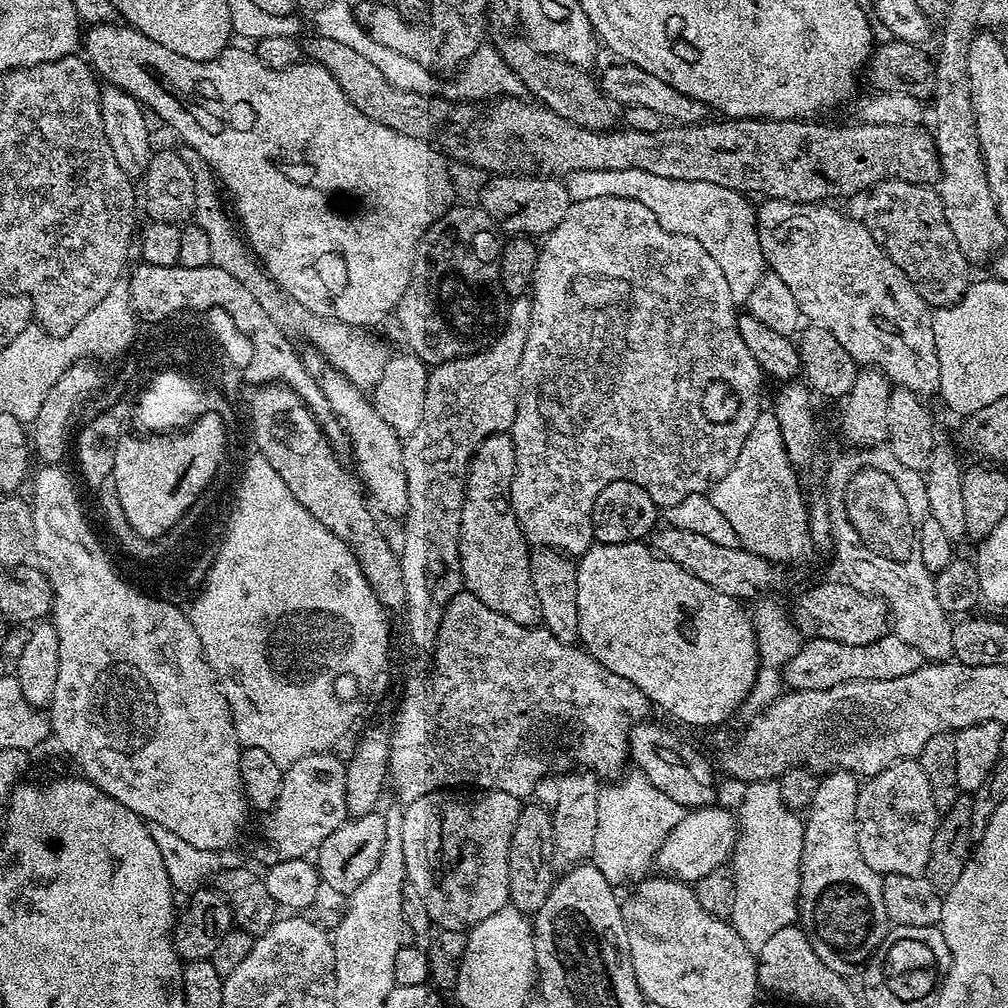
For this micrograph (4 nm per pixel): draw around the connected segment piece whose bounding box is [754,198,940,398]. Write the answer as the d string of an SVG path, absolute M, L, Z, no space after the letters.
M768 198L763 203L764 205L761 208L757 207L754 212L754 223L757 226L761 254L764 255L765 265L770 271L778 274L778 278L782 278L782 282L786 282L786 286L790 286L790 294L794 294L794 302L798 302L801 317L808 324L817 324L830 330L830 334L834 334L834 338L838 338L838 343L844 347L846 354L850 354L850 358L854 358L854 362L858 366L876 368L895 387L910 390L921 398L935 397L940 390L940 367L938 366L938 346L934 346L934 326L932 325L930 305L921 298L918 290L914 290L910 278L906 278L906 274L902 274L902 270L898 270L898 266L885 254L882 246L878 246L878 242L874 242L867 226L859 219L851 220L850 217L843 216L836 208L827 208L827 203L824 202L789 202Z

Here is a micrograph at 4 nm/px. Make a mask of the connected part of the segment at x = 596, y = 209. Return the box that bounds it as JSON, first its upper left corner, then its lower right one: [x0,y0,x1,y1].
[510,196,762,558]

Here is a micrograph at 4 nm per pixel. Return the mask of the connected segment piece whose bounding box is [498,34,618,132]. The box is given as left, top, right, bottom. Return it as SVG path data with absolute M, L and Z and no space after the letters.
M508 34L503 38L505 40L498 44L502 58L512 67L512 72L521 80L523 87L528 92L532 91L531 95L544 107L586 130L611 132L617 127L617 105L600 91L600 85L591 76L591 71L576 68L570 62L544 52L537 52L523 35Z

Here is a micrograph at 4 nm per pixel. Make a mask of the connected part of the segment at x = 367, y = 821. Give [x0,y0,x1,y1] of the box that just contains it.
[314,811,386,894]

